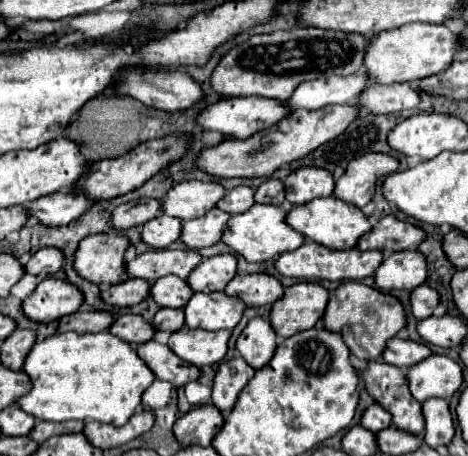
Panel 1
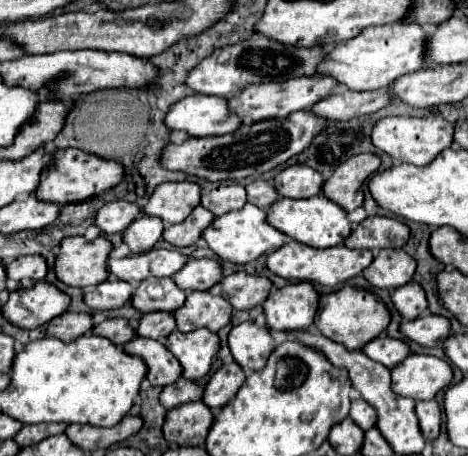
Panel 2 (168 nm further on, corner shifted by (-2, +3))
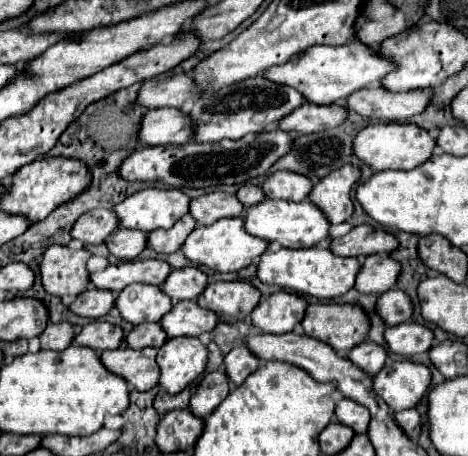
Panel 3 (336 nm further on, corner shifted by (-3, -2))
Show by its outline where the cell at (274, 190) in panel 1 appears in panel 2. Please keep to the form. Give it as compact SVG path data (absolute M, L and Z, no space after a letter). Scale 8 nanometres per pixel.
M252 181L250 185L246 185L246 195L248 203L262 207L264 211L278 199L278 193L270 181Z

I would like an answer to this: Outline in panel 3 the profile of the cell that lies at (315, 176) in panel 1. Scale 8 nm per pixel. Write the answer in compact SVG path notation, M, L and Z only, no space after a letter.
M275 172L263 182L263 192L273 200L289 200L301 202L309 196L313 182L307 176L299 176L297 172Z

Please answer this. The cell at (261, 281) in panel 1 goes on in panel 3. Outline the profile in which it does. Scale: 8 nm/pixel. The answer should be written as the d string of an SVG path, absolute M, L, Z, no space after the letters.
M213 282L199 296L203 308L219 314L221 322L241 322L259 304L261 292L249 282Z

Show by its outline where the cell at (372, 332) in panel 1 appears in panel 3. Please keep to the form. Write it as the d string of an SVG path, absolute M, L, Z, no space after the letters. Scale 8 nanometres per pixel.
M311 304L301 326L307 336L345 354L367 338L371 324L359 304Z

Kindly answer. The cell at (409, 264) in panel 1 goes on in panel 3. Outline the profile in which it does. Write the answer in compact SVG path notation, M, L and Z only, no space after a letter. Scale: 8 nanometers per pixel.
M371 254L363 262L359 276L355 280L355 290L363 294L383 294L397 284L401 264L389 254Z

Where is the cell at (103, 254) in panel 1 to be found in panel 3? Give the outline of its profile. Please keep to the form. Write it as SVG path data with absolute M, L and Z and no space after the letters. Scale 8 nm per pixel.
M49 246L39 264L45 290L55 296L77 296L79 292L85 292L89 284L89 258L91 252L85 248L71 250L67 246Z

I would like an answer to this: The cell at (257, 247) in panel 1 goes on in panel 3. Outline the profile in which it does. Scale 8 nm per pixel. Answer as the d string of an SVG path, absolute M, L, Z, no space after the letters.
M221 218L211 226L197 226L195 232L191 232L191 236L183 244L183 252L191 262L213 268L217 272L237 272L241 268L247 268L267 248L269 248L267 240L251 236L245 230L243 218Z

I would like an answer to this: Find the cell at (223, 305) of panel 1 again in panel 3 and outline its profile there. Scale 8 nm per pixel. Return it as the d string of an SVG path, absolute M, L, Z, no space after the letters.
M183 300L173 306L169 314L163 316L161 326L169 338L177 336L201 336L217 326L217 314L209 308L199 308L197 300Z

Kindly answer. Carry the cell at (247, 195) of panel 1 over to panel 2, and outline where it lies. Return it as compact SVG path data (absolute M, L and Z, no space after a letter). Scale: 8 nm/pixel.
M220 185L206 193L200 201L202 207L206 207L210 213L224 215L228 211L238 211L246 203L246 189L242 185Z

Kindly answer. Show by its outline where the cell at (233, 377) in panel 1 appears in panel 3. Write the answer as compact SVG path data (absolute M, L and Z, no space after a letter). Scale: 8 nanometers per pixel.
M217 370L211 374L205 374L199 388L195 390L191 398L191 412L199 418L207 418L231 392L229 376L225 370Z

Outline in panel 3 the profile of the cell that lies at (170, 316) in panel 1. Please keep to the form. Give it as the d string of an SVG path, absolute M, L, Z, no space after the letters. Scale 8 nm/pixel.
M145 322L145 324L137 324L137 326L133 326L133 330L125 336L125 344L129 346L129 348L145 348L145 346L153 346L153 348L159 348L159 346L163 346L165 344L165 340L167 340L167 334L165 334L165 330L159 326L159 322L155 322L155 324L149 324L149 322Z

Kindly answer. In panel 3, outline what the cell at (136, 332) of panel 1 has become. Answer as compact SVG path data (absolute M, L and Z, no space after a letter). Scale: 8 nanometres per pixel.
M91 322L75 336L75 344L91 346L97 352L119 348L123 342L125 342L125 334L121 326L115 326L109 322Z

